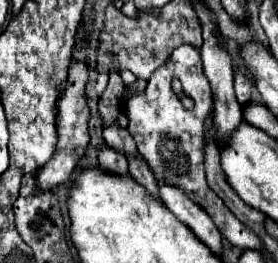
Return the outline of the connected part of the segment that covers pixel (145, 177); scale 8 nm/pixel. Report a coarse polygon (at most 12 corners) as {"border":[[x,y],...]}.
{"border":[[130,159],[130,175],[150,195],[160,199],[154,175],[146,161]]}

